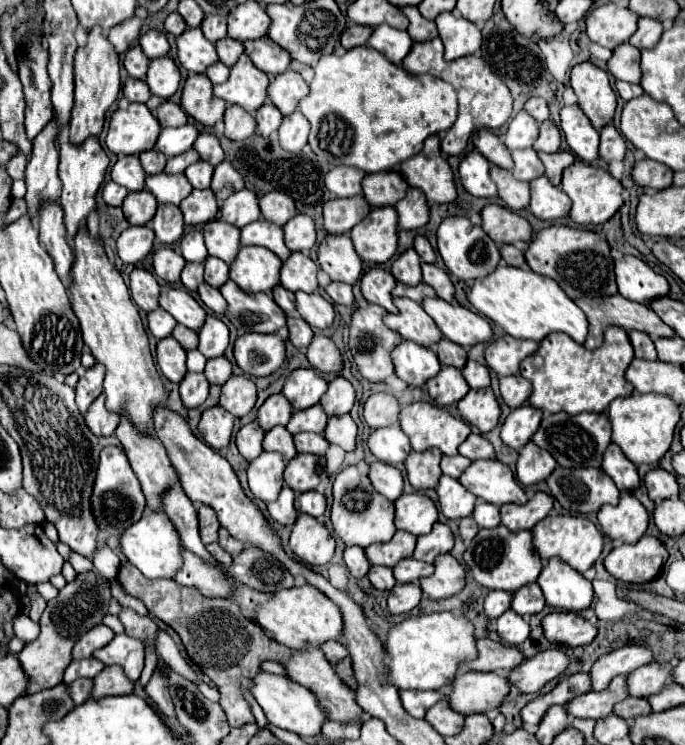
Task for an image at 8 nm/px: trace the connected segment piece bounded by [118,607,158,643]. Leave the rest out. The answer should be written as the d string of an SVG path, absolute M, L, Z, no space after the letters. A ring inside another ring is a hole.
M124 607L118 617L126 627L126 635L136 637L136 639L140 639L144 643L146 643L146 639L152 639L152 641L156 639L158 627L150 617L142 617L142 615L138 615L136 611L132 611L128 607Z

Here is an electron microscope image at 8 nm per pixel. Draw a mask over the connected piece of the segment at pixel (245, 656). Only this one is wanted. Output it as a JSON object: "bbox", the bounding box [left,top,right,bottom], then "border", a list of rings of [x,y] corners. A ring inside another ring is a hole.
{"bbox":[118,563,292,727],"border":[[[124,563],[118,573],[124,589],[138,597],[150,613],[168,623],[182,639],[188,657],[202,669],[202,673],[218,687],[220,705],[226,711],[230,727],[242,727],[254,723],[252,707],[244,699],[242,691],[250,691],[250,681],[262,671],[262,661],[278,661],[286,663],[292,657],[292,649],[270,639],[264,629],[252,619],[244,617],[242,609],[230,599],[210,599],[204,597],[194,587],[182,587],[172,579],[146,579],[136,567]],[[198,613],[198,619],[196,619]]]}

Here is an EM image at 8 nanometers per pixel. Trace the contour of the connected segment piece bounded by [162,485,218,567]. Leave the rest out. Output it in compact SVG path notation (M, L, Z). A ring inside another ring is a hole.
M180 485L166 489L166 495L162 495L162 509L170 517L170 521L176 525L184 549L194 551L196 555L200 555L202 559L206 559L208 563L214 563L218 567L218 563L214 559L210 559L210 553L206 551L204 543L200 541L196 509Z

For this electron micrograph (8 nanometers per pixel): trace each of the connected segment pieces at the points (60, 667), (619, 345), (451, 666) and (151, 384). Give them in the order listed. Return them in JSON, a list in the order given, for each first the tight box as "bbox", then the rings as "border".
[{"bbox":[18,569,110,693],"border":[[[94,569],[86,573],[78,573],[72,583],[66,583],[64,589],[58,591],[58,597],[48,601],[48,609],[42,615],[42,633],[36,641],[24,645],[18,659],[30,679],[28,693],[38,693],[62,683],[62,675],[72,661],[72,647],[74,643],[90,629],[94,623],[102,623],[106,615],[110,595],[110,585],[98,575]]]},{"bbox":[520,327,634,415],"border":[[[608,327],[604,333],[604,345],[594,351],[574,343],[566,333],[552,333],[540,343],[540,349],[534,355],[524,359],[520,373],[534,387],[528,401],[536,409],[546,409],[550,413],[566,411],[570,415],[584,411],[602,413],[616,397],[632,395],[634,387],[624,377],[632,359],[634,351],[628,333],[624,333],[622,327]]]},{"bbox":[386,611,478,689],"border":[[[456,611],[408,617],[398,623],[386,637],[386,663],[390,667],[388,681],[400,689],[442,689],[460,673],[460,665],[478,657],[474,625]]]},{"bbox":[68,227,166,433],"border":[[[86,227],[78,229],[78,233],[74,235],[74,263],[72,263],[70,275],[72,275],[72,283],[68,287],[68,299],[70,299],[70,305],[76,313],[76,317],[80,319],[84,343],[90,347],[96,361],[106,367],[106,379],[104,379],[106,407],[114,413],[126,413],[130,417],[130,421],[136,425],[136,429],[146,433],[146,431],[152,429],[154,407],[166,405],[166,393],[164,393],[160,375],[156,371],[154,359],[150,355],[148,335],[142,327],[138,307],[132,303],[128,287],[126,287],[120,271],[116,269],[116,265],[108,259],[106,251],[104,251],[104,245],[98,239],[92,239]]]}]

